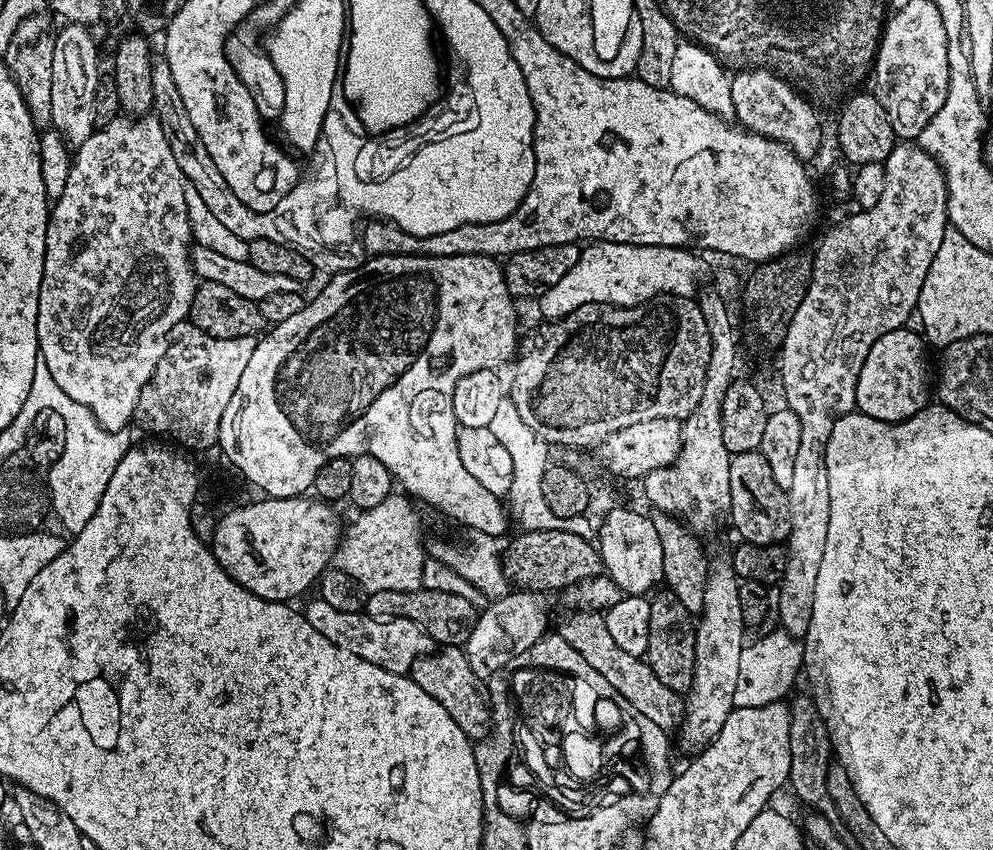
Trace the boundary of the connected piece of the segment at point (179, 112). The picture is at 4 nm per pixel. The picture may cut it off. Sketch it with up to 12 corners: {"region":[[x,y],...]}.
{"region":[[163,54],[151,57],[152,112],[186,183],[244,236],[238,194],[198,138]]}

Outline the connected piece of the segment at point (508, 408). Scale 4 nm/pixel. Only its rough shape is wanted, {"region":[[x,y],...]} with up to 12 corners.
{"region":[[511,397],[489,429],[510,451],[513,521],[527,532],[561,528],[592,540],[588,518],[558,518],[542,495],[550,446]]}

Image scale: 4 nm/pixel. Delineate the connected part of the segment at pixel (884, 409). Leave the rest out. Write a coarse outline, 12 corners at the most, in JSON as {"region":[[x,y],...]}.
{"region":[[905,326],[870,346],[856,408],[897,424],[929,407],[929,349]]}

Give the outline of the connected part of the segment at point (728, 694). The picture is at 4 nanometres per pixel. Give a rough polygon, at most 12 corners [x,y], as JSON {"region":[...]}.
{"region":[[709,571],[680,744],[737,707],[746,629],[735,572]]}

